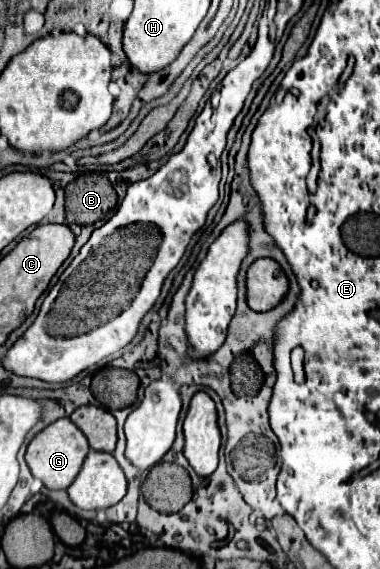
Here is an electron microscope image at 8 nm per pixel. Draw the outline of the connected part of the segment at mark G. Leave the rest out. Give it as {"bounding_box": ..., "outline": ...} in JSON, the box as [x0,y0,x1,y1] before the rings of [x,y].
{"bounding_box":[25,419,91,489],"outline":[[[57,419],[55,423],[51,423],[49,427],[45,427],[33,437],[33,441],[27,447],[25,461],[31,473],[37,479],[41,479],[47,489],[67,489],[77,477],[77,473],[81,471],[81,465],[89,451],[91,447],[85,435],[71,423],[71,419]]]}

